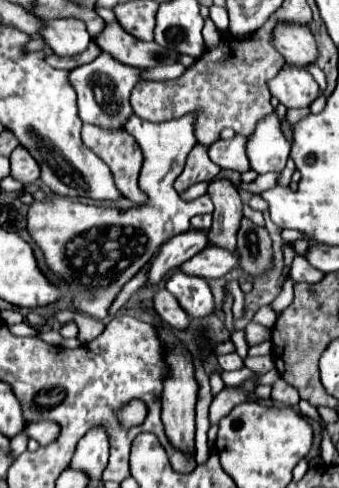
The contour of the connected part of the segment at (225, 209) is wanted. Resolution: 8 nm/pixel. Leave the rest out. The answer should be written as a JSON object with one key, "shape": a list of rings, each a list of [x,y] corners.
{"shape":[[[214,181],[208,187],[210,197],[214,199],[214,223],[208,231],[210,245],[236,251],[236,233],[240,229],[242,215],[242,199],[238,195],[236,185],[230,181]]]}

